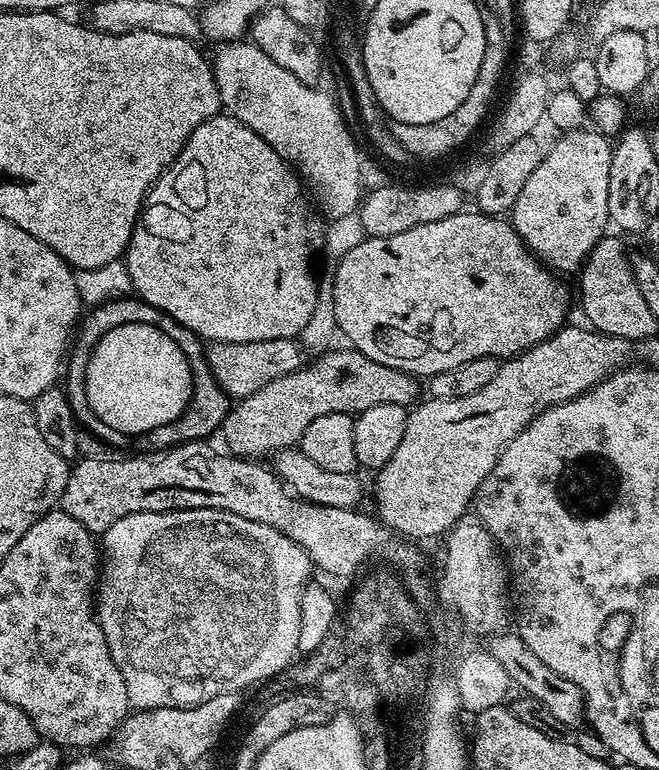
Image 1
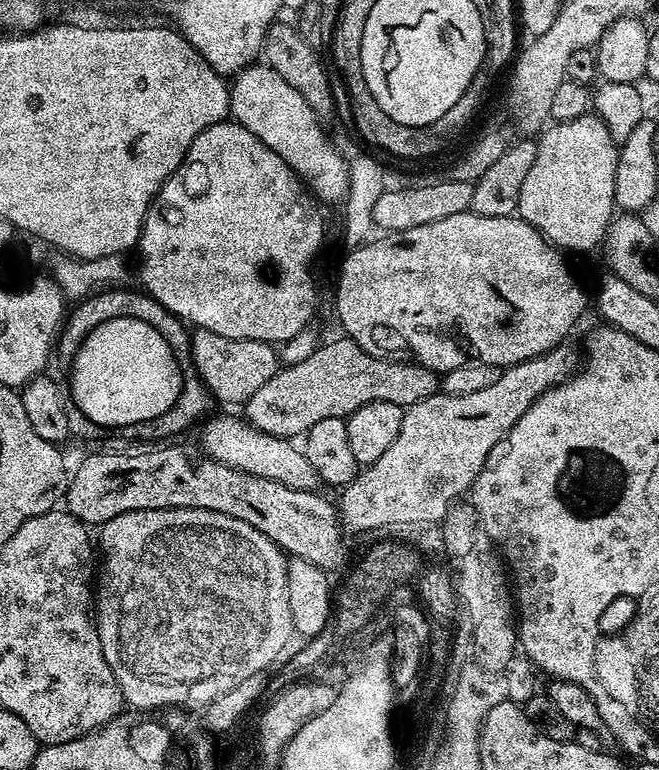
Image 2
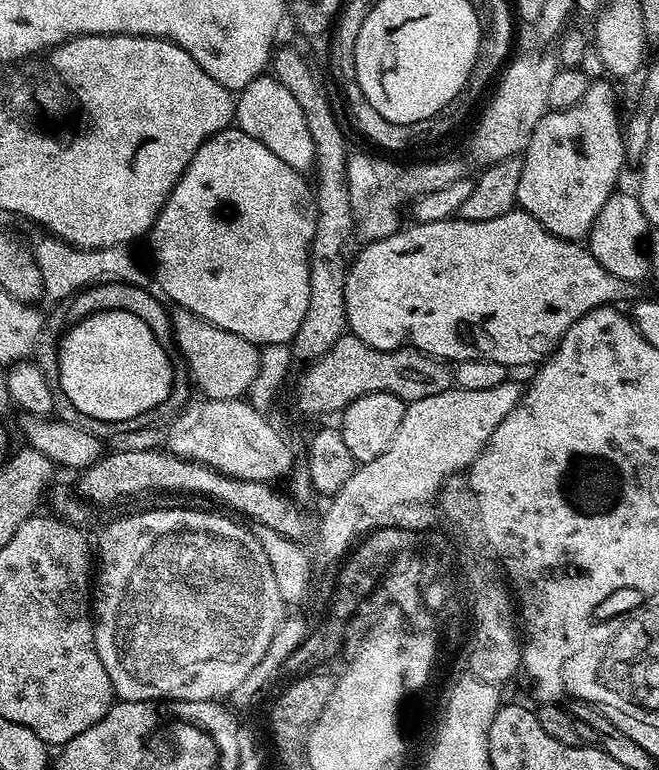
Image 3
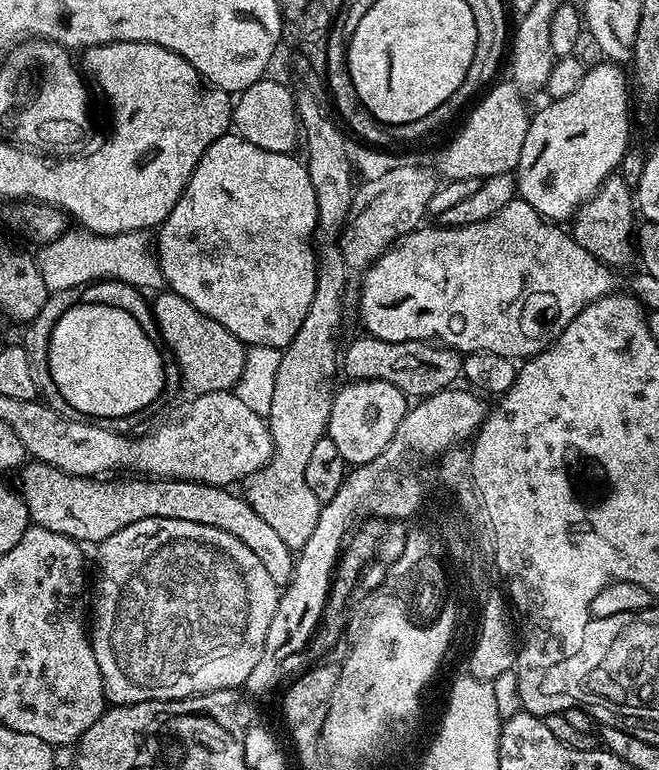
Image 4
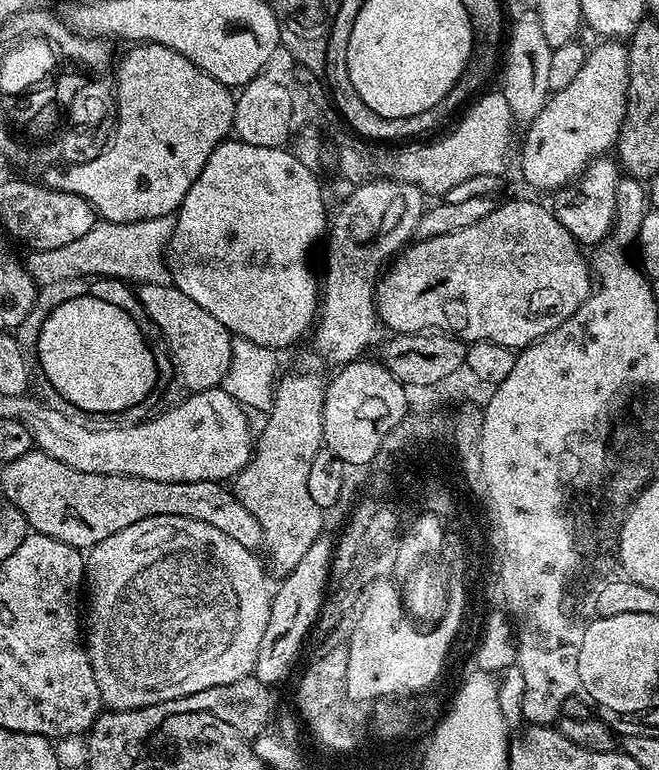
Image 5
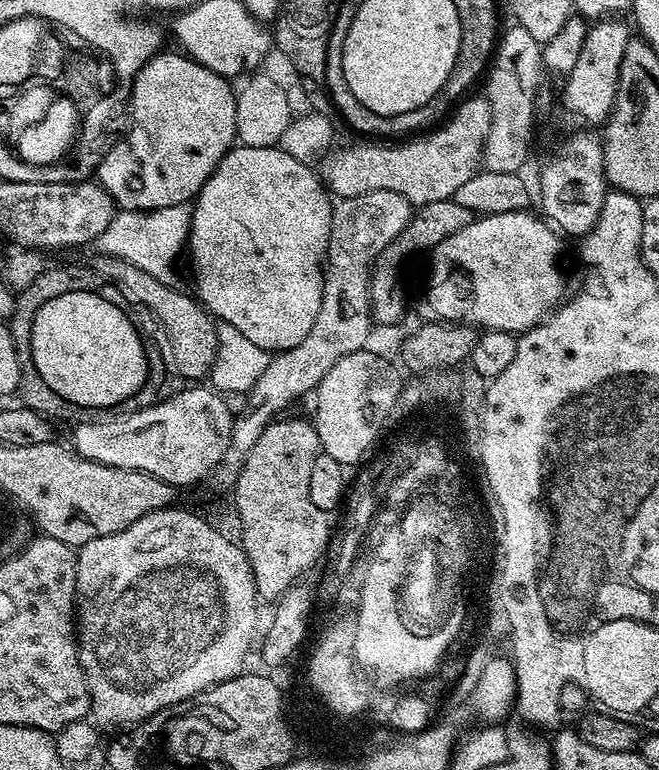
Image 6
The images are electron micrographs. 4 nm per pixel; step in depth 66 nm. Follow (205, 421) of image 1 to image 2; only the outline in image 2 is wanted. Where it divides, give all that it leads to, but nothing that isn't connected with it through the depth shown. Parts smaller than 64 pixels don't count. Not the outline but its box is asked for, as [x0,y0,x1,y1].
[54,286,214,432]

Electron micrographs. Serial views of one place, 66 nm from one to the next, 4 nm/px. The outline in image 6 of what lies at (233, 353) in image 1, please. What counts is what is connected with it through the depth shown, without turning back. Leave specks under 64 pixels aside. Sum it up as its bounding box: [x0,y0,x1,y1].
[94,255,218,382]

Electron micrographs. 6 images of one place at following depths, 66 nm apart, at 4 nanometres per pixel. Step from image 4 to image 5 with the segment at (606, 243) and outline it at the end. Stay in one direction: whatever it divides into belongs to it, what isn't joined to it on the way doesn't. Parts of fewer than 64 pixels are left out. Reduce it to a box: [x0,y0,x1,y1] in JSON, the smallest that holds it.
[550,154,622,246]

